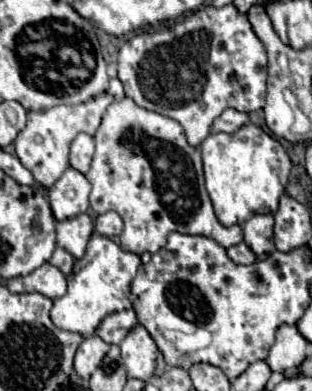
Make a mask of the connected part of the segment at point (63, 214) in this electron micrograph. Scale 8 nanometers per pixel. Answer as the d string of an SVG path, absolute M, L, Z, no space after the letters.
M68 167L54 185L44 189L56 221L64 221L88 211L90 183L74 167Z

